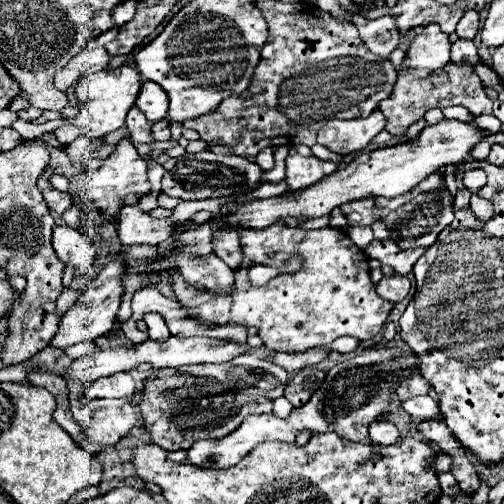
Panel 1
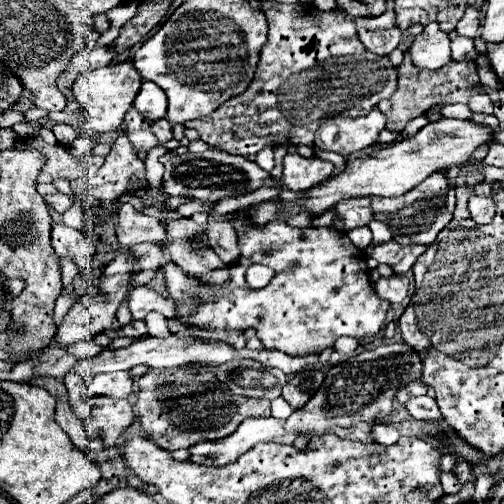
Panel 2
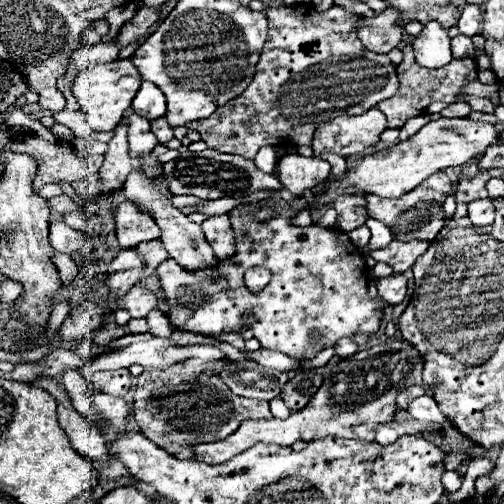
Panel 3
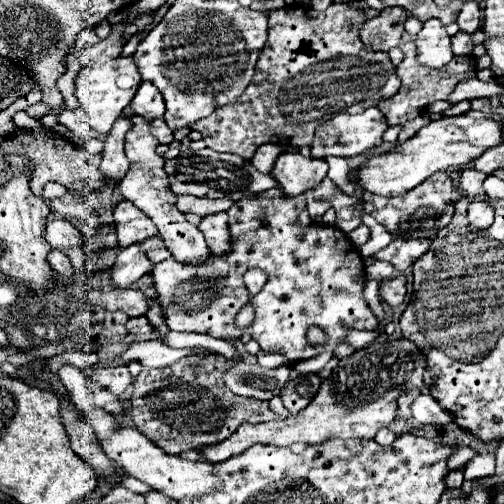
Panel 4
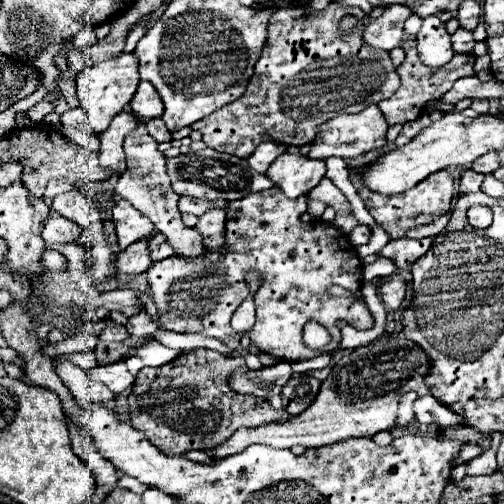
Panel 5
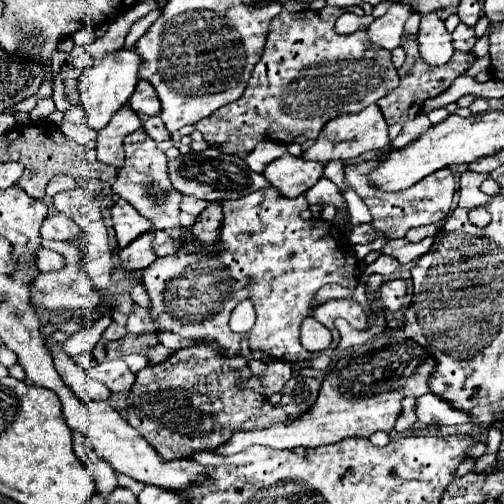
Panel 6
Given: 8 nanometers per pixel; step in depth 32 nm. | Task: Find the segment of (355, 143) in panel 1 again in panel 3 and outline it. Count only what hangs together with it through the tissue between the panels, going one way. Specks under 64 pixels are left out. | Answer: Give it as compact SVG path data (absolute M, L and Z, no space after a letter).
M370 108L364 114L348 116L340 114L328 122L322 122L314 134L314 156L338 154L354 156L380 142L380 134L386 130L386 116L378 108Z

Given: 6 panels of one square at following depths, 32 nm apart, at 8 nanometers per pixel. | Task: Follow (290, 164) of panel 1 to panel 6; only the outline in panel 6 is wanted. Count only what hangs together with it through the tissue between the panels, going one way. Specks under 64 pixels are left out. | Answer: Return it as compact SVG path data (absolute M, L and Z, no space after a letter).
M292 154L270 162L262 176L286 198L296 198L304 194L322 176L324 166L320 162L306 162Z

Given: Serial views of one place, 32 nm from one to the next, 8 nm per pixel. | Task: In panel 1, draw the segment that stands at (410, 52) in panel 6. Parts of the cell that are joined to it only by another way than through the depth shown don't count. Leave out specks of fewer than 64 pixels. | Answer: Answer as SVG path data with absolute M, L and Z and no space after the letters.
M464 62L464 64L446 64L440 70L428 72L428 70L414 70L414 68L406 68L398 72L398 82L394 86L394 92L390 98L380 102L380 112L386 116L386 130L392 136L404 138L406 128L416 122L418 118L424 116L424 112L428 112L430 108L444 108L444 106L454 106L454 104L462 104L468 108L473 116L482 114L493 114L493 101L484 92L484 86L480 82L480 78L474 72L474 66Z

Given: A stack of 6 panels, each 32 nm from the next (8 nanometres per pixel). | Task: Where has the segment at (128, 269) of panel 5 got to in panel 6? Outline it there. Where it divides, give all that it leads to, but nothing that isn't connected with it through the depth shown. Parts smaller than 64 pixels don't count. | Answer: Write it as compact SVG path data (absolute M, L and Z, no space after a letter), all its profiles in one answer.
M148 230L120 250L120 262L124 270L130 270L130 272L142 270L156 260L156 252L152 248L154 236L156 236L156 230Z

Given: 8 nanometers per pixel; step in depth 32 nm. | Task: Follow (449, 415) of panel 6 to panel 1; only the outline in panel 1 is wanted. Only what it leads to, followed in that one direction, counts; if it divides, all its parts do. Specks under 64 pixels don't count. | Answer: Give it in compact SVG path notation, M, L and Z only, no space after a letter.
M414 396L402 402L402 408L416 420L434 420L440 416L438 404L430 396Z

